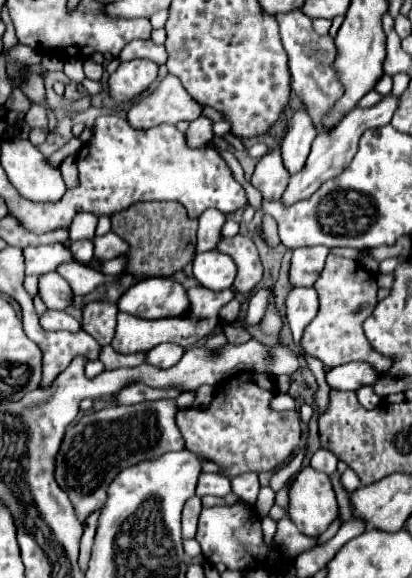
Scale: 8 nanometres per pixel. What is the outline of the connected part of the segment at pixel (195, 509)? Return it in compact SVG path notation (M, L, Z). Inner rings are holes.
M193 496L183 506L183 538L193 538L197 530L197 518L201 512L201 498Z

